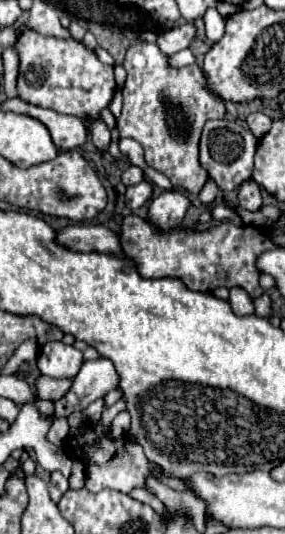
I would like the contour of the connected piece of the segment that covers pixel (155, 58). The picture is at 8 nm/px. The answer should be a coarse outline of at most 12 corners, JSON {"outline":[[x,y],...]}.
{"outline":[[131,44],[119,134],[199,194],[201,130],[225,116],[197,64]]}

